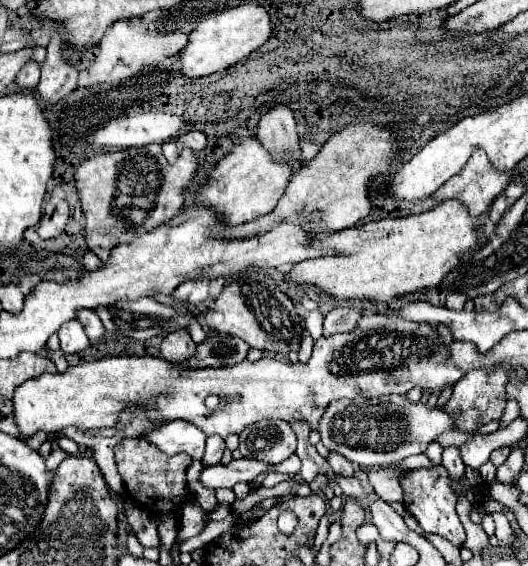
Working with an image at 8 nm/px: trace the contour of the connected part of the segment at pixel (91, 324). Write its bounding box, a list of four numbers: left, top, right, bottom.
[77,309,105,343]

